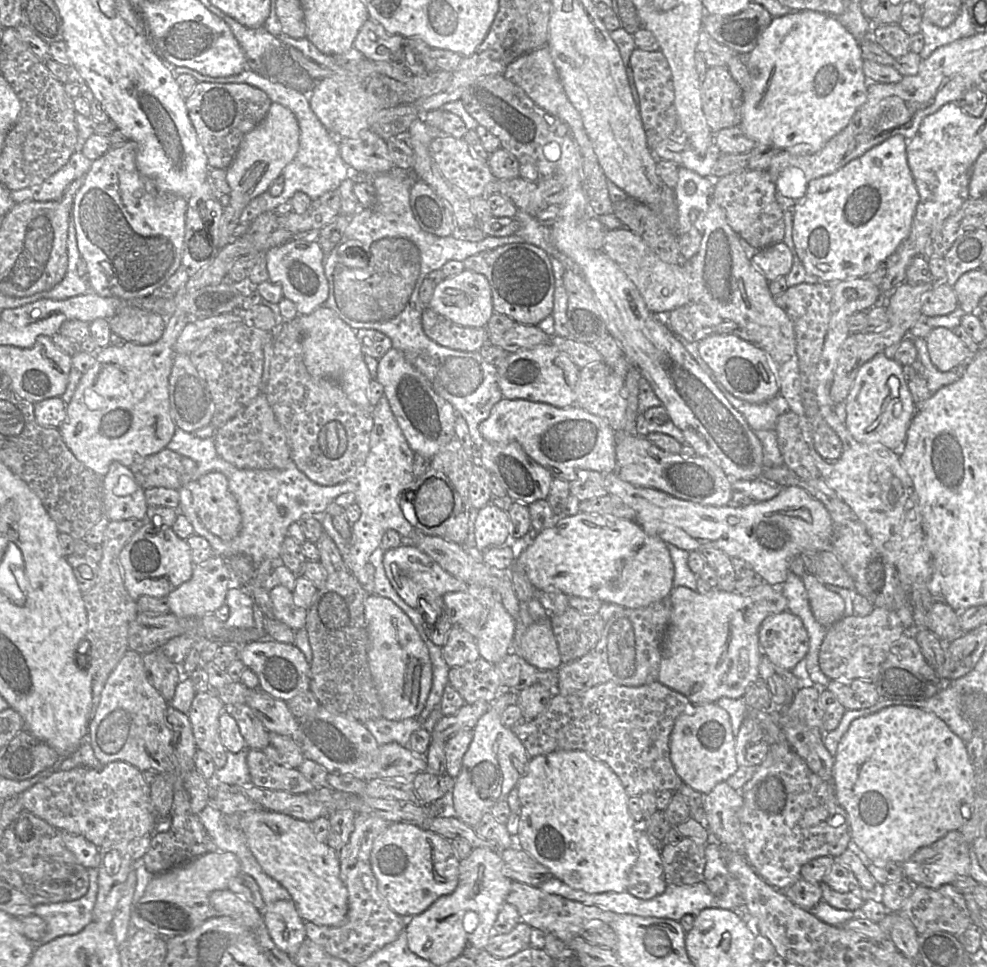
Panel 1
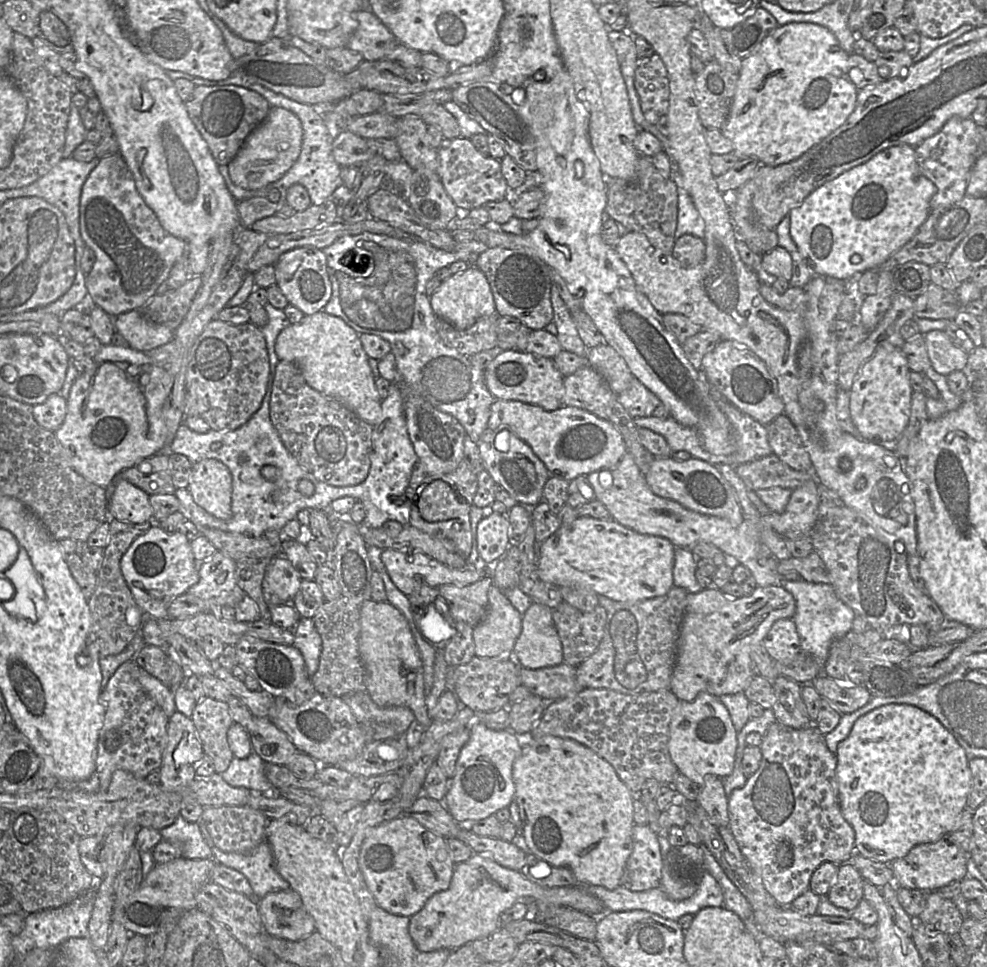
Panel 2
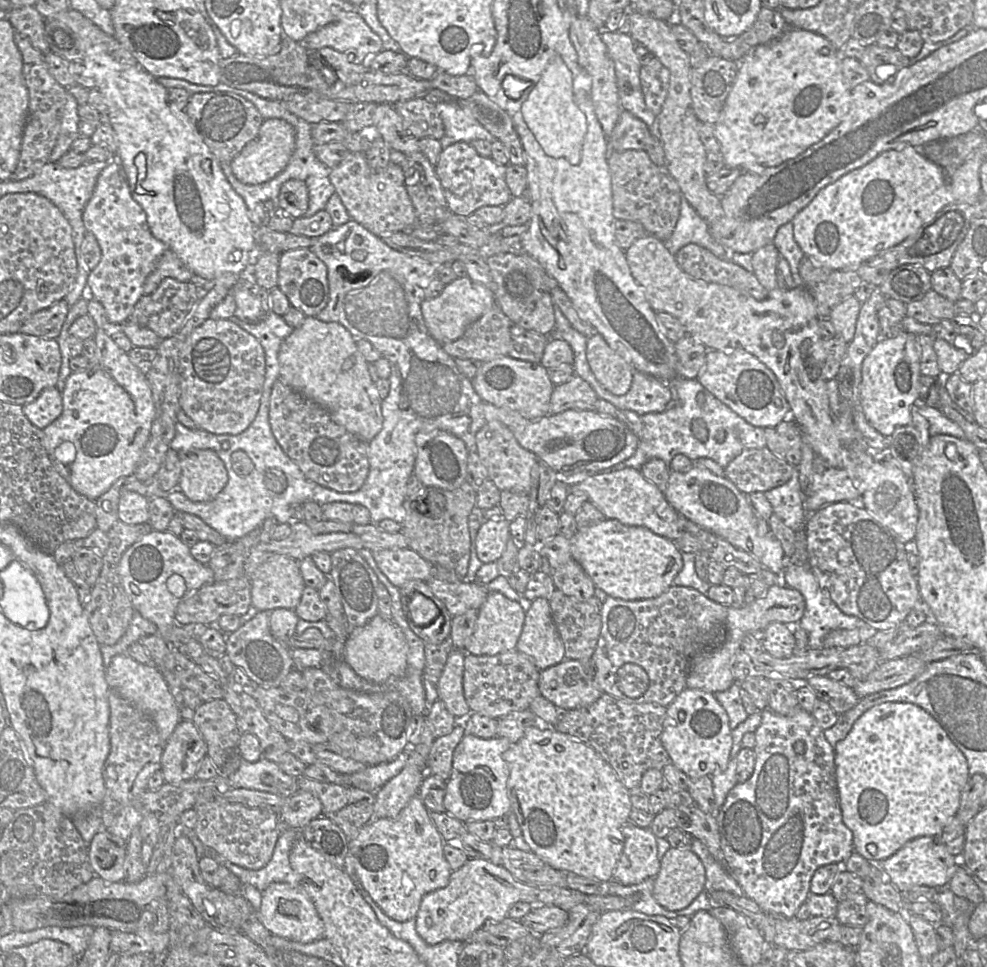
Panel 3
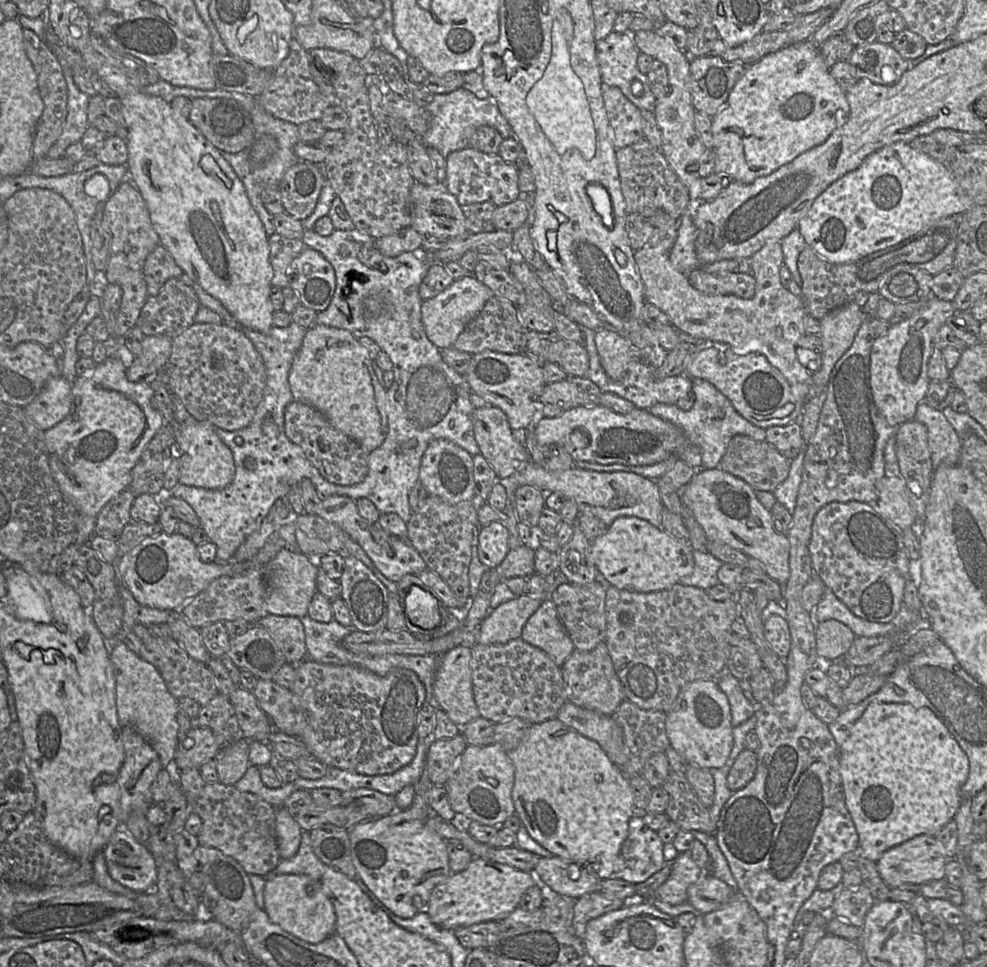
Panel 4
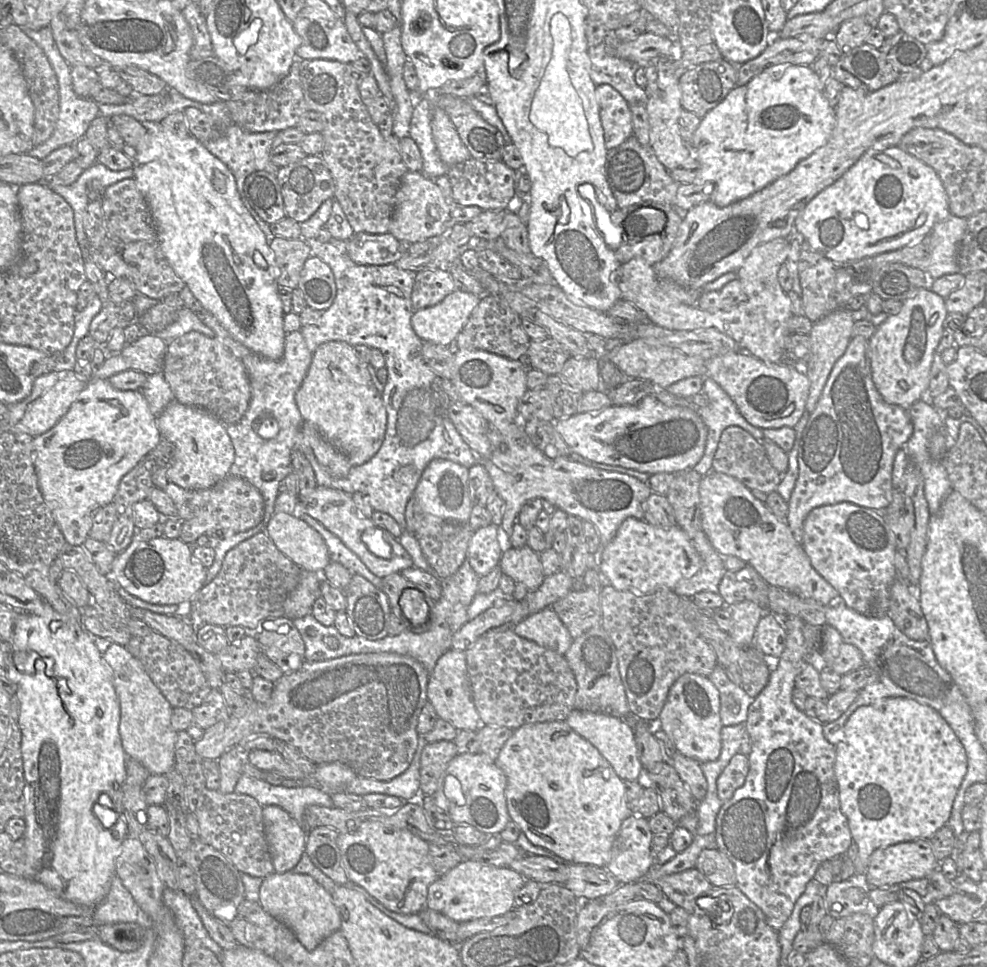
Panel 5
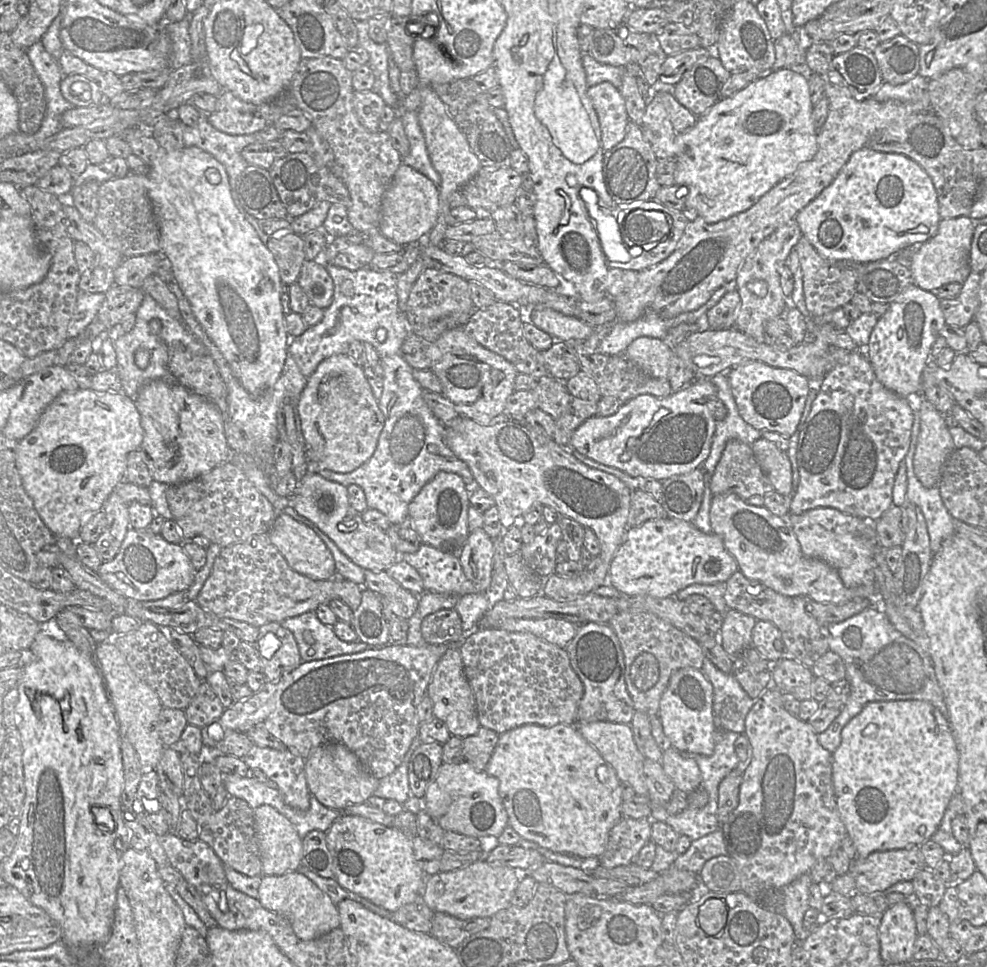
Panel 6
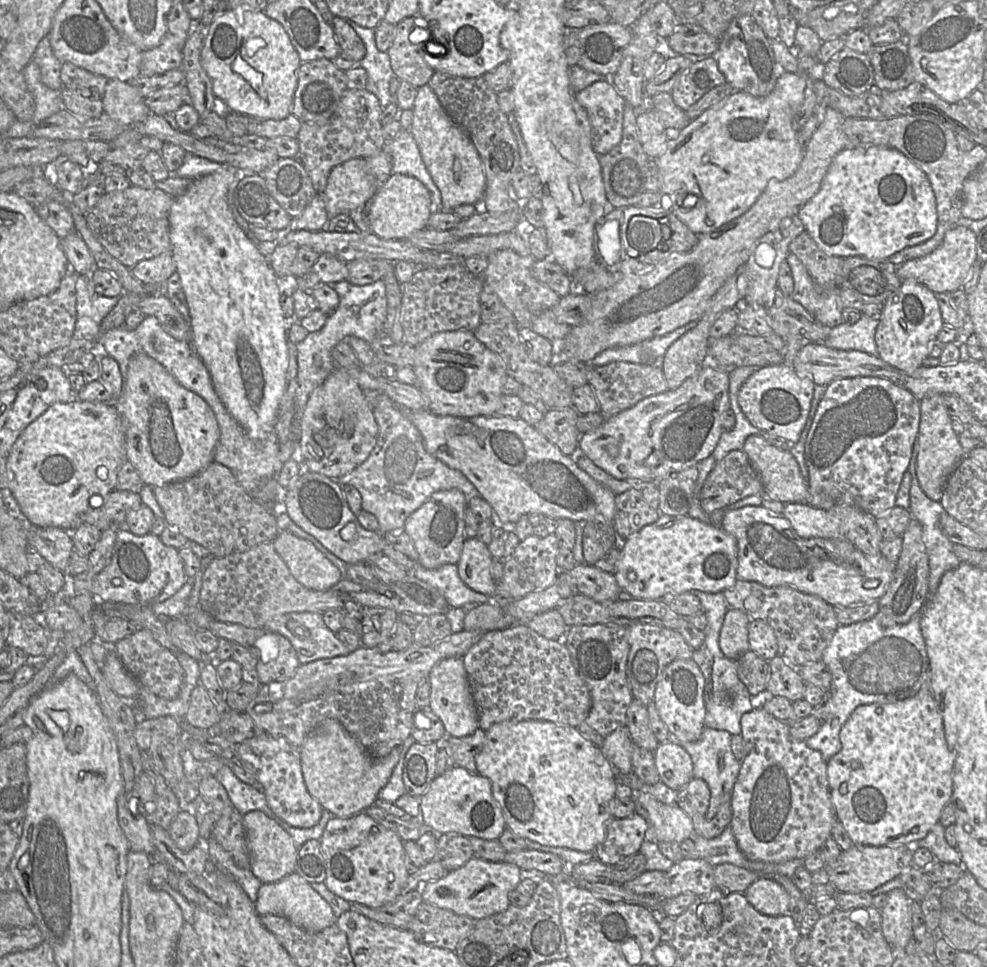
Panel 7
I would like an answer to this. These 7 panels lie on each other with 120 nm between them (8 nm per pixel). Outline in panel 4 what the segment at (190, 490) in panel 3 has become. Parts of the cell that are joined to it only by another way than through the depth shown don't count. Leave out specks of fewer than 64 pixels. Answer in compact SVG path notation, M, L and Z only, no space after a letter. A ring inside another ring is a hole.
M185 421L175 428L175 443L181 448L181 462L179 484L204 488L209 490L224 489L231 484L235 476L233 454L215 432L215 428L208 423L199 421Z

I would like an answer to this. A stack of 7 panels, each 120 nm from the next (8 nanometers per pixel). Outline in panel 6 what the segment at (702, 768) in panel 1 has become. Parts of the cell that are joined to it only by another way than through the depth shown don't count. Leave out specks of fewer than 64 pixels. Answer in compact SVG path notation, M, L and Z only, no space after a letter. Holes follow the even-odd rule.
M681 668L673 672L660 699L658 716L663 731L679 752L710 756L714 752L713 686L701 669Z

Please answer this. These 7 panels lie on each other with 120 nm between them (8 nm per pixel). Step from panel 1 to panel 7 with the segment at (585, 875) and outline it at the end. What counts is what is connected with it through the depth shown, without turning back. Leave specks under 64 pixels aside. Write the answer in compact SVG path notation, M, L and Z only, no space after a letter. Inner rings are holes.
M507 720L498 722L486 730L485 735L484 746L476 756L476 767L479 775L491 781L492 794L503 812L506 827L525 840L537 842L544 846L561 847L580 852L594 852L596 847L605 840L607 825L612 819L609 803L616 797L617 785L616 770L602 754L600 748L585 739L578 731L578 728L544 720Z

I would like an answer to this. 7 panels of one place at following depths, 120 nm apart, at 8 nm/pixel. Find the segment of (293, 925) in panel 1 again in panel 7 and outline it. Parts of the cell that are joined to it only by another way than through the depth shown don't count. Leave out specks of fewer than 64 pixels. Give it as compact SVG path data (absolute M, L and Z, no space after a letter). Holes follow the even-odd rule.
M295 871L279 881L262 883L255 908L260 916L281 915L309 932L320 932L335 924L337 920L329 903Z

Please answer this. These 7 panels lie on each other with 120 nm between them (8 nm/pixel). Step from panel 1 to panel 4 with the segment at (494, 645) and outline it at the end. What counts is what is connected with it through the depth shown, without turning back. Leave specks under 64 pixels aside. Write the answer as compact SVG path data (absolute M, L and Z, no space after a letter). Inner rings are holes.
M521 594L489 610L477 629L477 643L504 644L519 638L524 624L544 600Z

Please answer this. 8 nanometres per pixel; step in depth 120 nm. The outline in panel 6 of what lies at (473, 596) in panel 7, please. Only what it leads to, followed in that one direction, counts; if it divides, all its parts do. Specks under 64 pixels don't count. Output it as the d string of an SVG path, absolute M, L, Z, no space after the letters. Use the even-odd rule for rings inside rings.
M421 543L417 552L400 554L400 559L418 571L422 577L426 592L431 591L457 596L480 592L465 576L458 552L442 551L428 544Z

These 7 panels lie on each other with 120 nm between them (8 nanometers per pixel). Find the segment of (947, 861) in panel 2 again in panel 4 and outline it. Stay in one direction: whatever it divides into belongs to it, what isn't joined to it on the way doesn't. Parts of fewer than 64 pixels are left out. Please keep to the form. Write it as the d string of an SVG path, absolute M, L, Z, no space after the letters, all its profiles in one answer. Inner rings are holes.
M921 834L885 851L877 861L877 868L884 882L890 888L897 888L907 884L922 885L945 879L947 861L948 858L937 838Z

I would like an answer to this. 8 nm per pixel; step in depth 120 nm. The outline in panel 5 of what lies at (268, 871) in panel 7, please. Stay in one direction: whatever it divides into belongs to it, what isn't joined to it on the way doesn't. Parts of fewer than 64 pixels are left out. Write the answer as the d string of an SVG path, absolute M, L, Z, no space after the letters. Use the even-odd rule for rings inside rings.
M276 805L263 806L262 818L274 871L292 871L305 852L307 832Z

